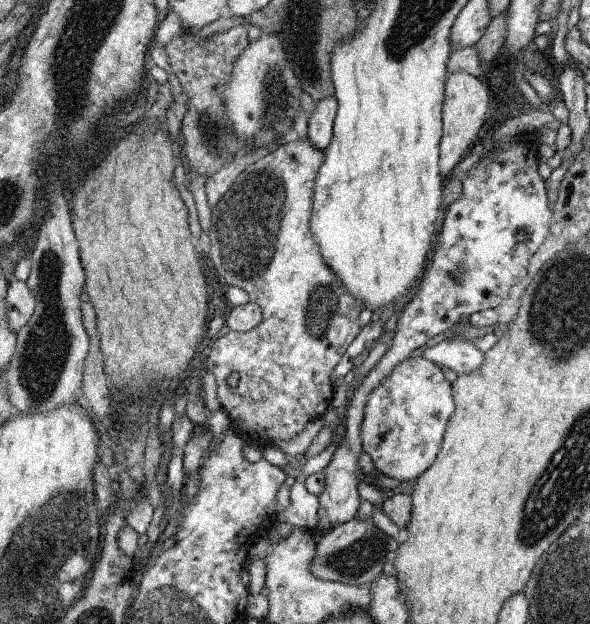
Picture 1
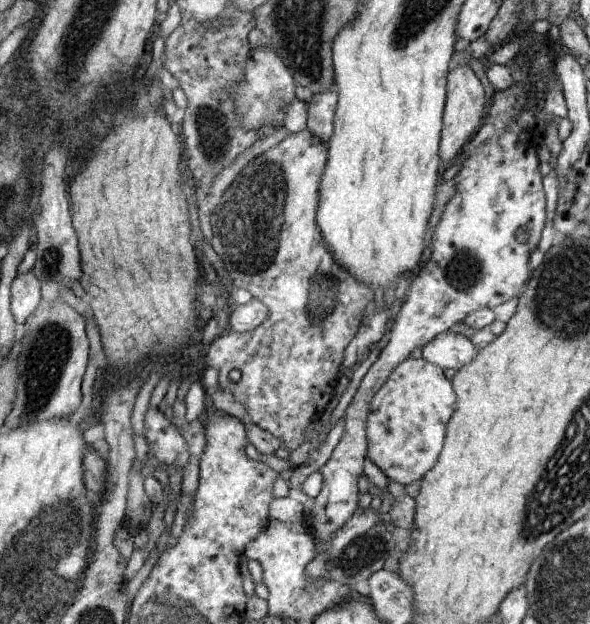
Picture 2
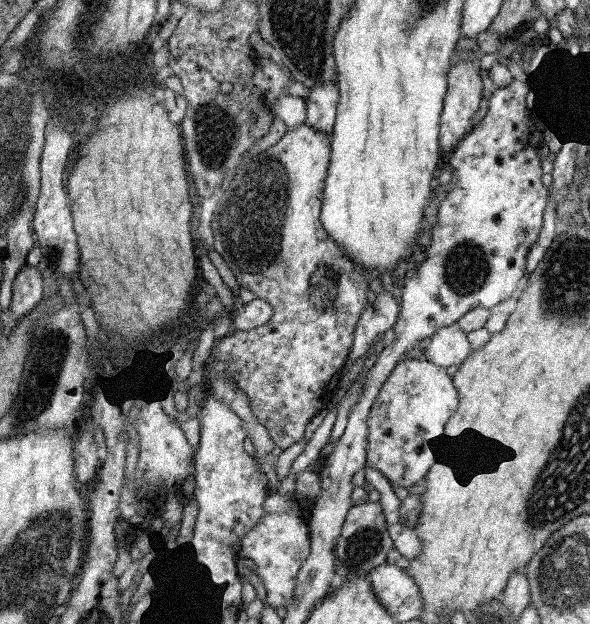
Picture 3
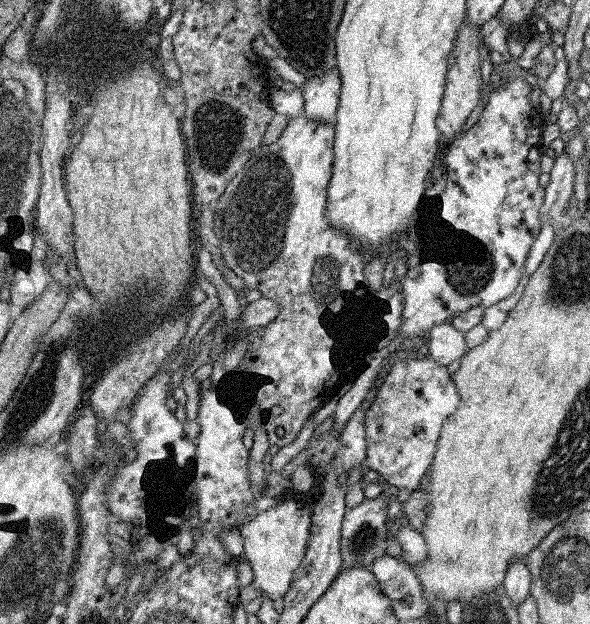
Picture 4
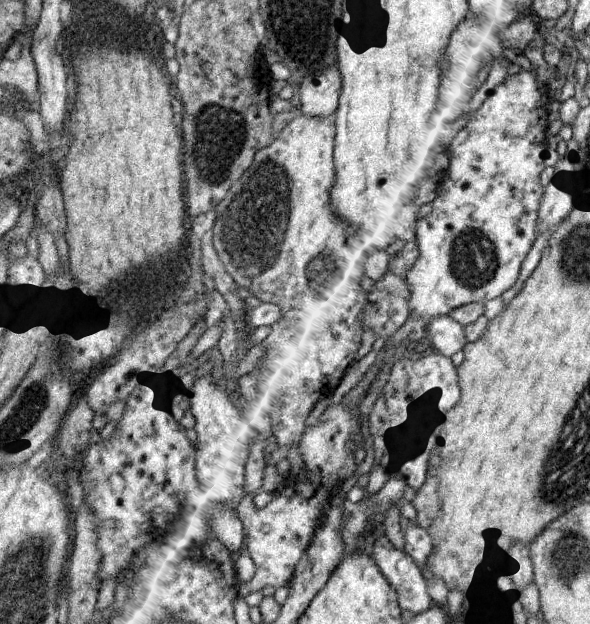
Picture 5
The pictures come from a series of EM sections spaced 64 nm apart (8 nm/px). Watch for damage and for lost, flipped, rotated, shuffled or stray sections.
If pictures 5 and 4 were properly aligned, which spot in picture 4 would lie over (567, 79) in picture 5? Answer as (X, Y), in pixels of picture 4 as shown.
(564, 84)

